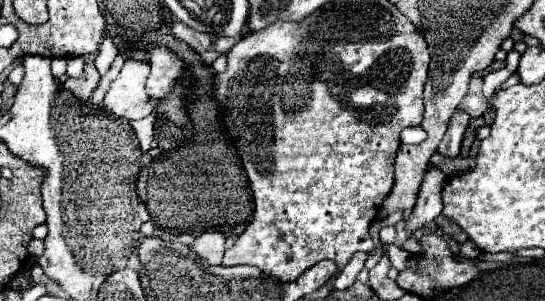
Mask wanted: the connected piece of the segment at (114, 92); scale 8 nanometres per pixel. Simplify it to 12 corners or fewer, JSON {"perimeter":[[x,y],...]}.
{"perimeter":[[126,60],[104,106],[126,120],[148,116],[150,66]]}

